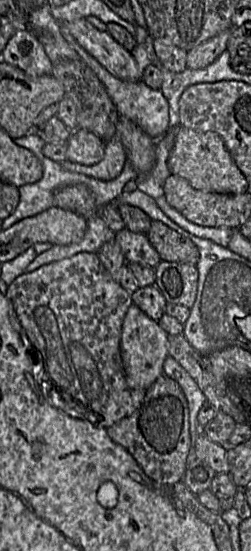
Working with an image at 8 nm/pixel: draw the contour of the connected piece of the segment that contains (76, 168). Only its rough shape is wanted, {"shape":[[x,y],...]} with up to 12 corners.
{"shape":[[116,134],[105,142],[104,157],[85,166],[67,159],[68,171],[110,181],[122,172],[126,152]]}

